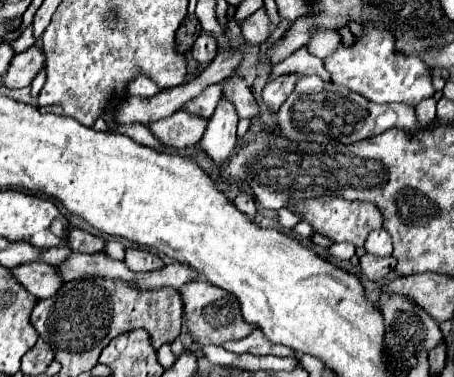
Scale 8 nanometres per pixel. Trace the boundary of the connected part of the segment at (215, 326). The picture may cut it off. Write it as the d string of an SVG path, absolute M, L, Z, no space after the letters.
M190 281L184 287L180 287L178 293L180 293L182 303L184 303L186 327L192 335L192 339L200 345L206 345L206 343L220 345L220 343L230 341L230 339L244 339L256 329L252 323L246 323L242 319L238 301L220 287L208 285L206 281Z

